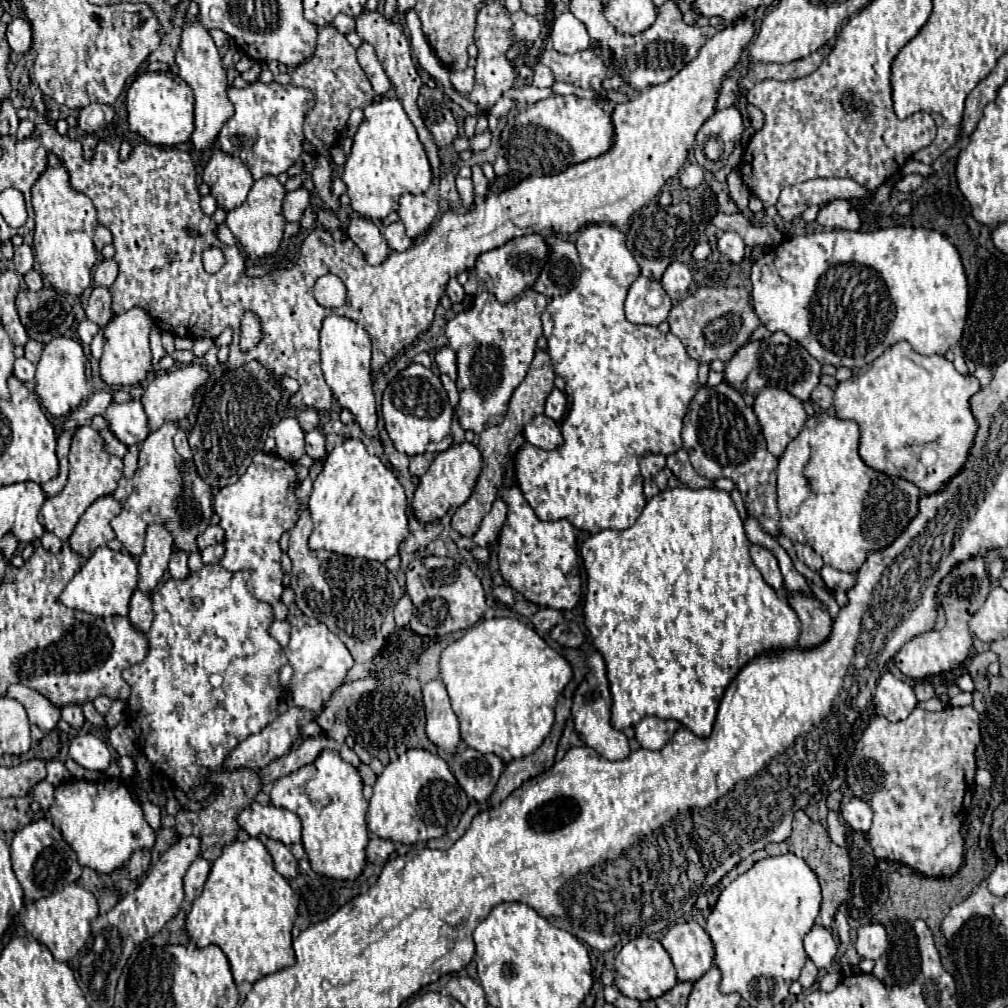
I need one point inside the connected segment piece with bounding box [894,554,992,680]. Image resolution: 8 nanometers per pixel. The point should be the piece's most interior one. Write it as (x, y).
(961, 593)

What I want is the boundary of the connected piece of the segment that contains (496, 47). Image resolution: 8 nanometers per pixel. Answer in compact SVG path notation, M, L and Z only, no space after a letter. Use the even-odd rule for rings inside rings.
M488 2L476 16L476 46L480 50L478 54L478 64L476 64L476 84L472 88L472 92L468 94L468 100L472 104L476 104L476 108L480 112L488 112L496 100L508 90L512 88L514 80L516 80L516 68L514 64L504 56L504 52L512 46L512 36L510 36L510 14L508 10L498 4L498 2Z

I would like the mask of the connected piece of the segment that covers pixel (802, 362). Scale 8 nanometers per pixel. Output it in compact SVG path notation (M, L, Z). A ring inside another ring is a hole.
M774 332L772 338L768 338L768 340L748 342L746 346L742 346L732 356L732 360L724 368L722 376L724 376L724 382L730 384L738 392L758 394L762 388L774 386L774 388L782 388L782 390L790 392L792 396L796 396L802 402L808 402L812 390L820 382L822 364L818 360L814 360L806 352L806 348L802 348L798 342L790 340L784 332Z

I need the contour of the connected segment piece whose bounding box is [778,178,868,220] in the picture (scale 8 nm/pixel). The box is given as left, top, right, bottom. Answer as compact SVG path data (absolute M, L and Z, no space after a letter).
M816 178L784 188L778 198L778 214L784 220L794 220L812 204L822 206L830 200L848 200L864 196L868 196L868 192L850 178Z

